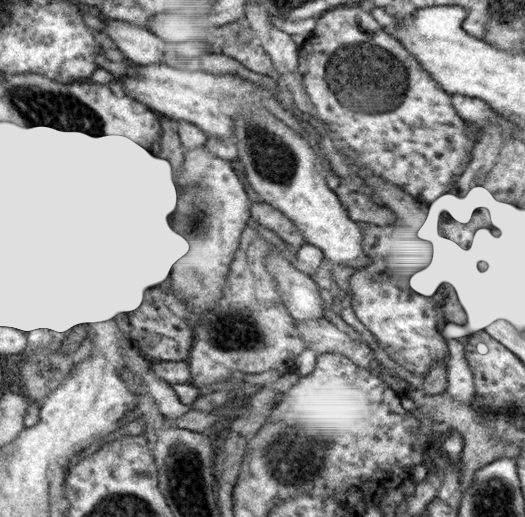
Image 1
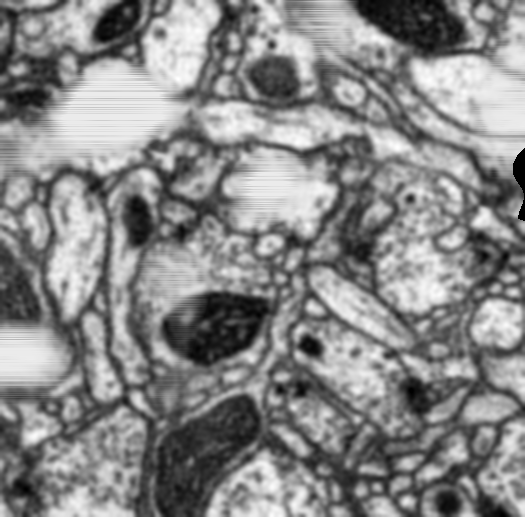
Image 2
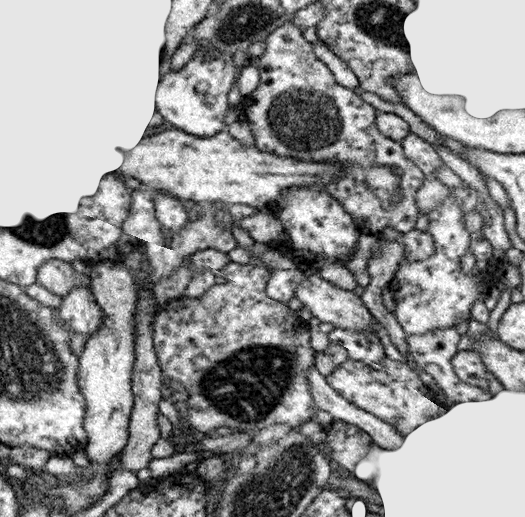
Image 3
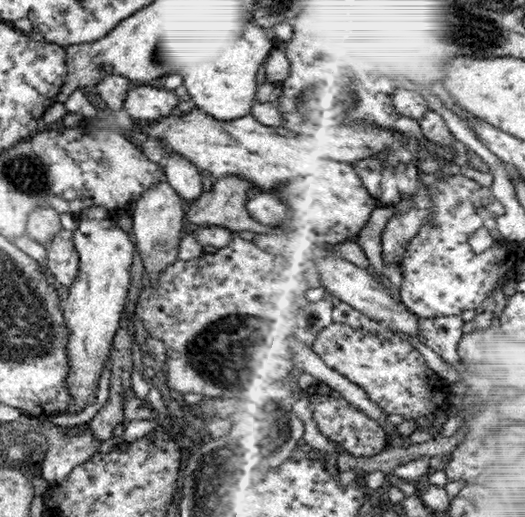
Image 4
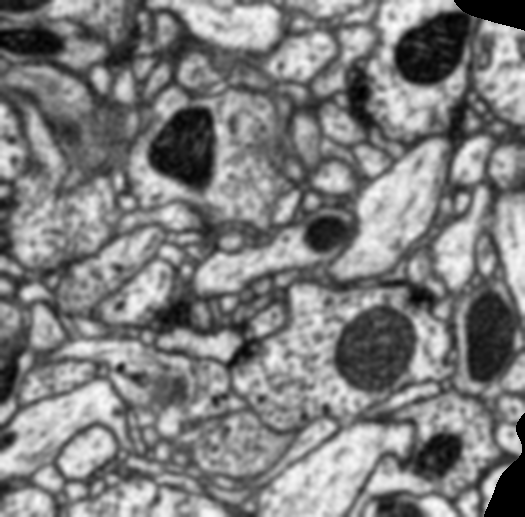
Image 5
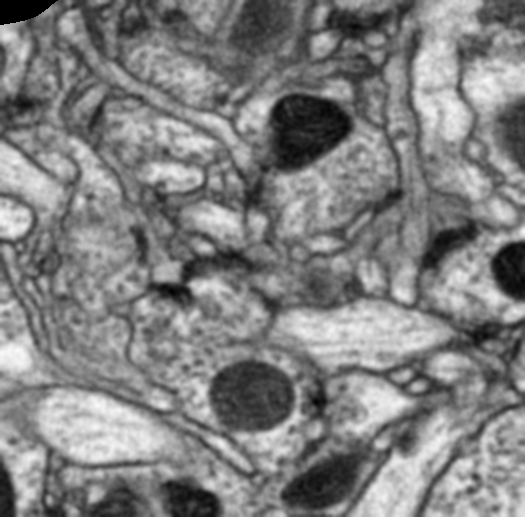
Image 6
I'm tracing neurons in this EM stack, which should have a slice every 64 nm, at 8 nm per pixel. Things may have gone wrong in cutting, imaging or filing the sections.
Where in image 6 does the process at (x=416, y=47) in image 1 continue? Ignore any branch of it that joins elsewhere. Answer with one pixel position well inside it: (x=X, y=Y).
(x=92, y=427)

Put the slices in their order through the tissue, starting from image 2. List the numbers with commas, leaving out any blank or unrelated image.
2, 4, 3, 6, 5, 1

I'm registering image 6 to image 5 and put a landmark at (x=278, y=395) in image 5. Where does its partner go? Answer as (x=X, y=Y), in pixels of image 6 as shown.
(x=158, y=343)

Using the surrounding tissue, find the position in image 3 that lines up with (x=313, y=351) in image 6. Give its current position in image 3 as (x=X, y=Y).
(x=238, y=156)

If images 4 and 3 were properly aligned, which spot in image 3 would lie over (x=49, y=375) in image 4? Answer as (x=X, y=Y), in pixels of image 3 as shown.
(x=72, y=419)

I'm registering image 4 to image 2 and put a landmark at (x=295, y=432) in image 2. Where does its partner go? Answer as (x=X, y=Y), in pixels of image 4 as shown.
(x=327, y=435)

